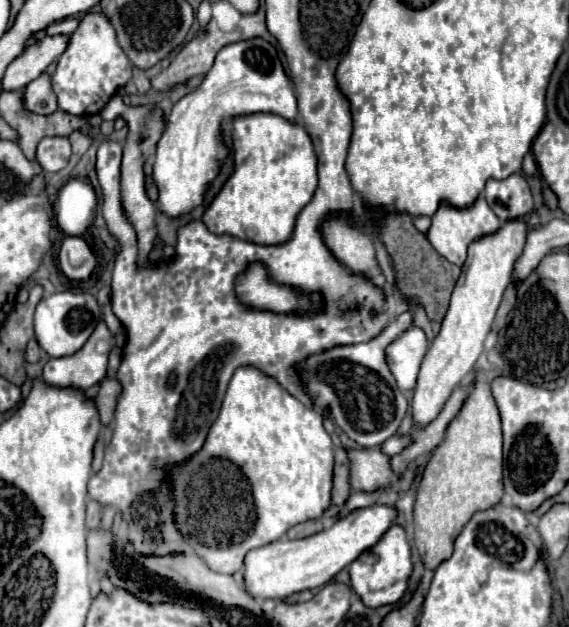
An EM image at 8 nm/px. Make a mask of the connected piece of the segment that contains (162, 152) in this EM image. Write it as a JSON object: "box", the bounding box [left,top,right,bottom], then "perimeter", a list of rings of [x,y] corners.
{"box":[152,37,298,217],"perimeter":[[[262,37],[226,45],[218,53],[214,67],[208,71],[202,85],[174,105],[168,125],[158,141],[152,175],[160,191],[160,211],[178,217],[202,203],[206,187],[216,177],[218,165],[228,153],[220,141],[222,119],[248,113],[276,113],[290,121],[294,121],[298,115],[296,95],[290,79],[284,73],[278,49]]]}

